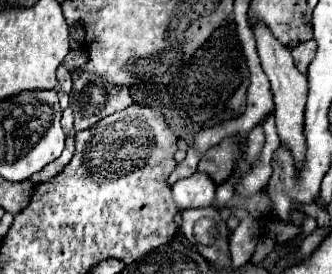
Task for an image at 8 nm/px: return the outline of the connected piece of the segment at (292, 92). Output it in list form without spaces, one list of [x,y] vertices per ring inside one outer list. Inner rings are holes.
[[[254,24],[252,30],[254,30],[254,36],[256,36],[262,68],[266,72],[268,80],[270,80],[272,94],[274,94],[274,118],[276,118],[278,136],[284,144],[290,146],[292,156],[296,158],[296,162],[302,164],[302,158],[304,158],[304,152],[306,152],[306,140],[304,140],[302,128],[304,128],[304,106],[306,106],[308,80],[306,80],[304,74],[300,74],[294,68],[290,50],[284,44],[278,44],[278,40],[274,40],[274,34],[268,28],[262,28],[262,24]]]

